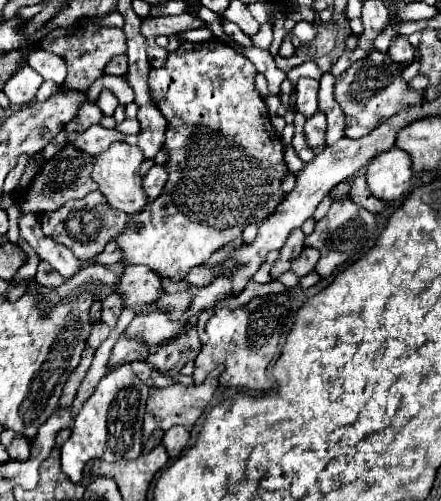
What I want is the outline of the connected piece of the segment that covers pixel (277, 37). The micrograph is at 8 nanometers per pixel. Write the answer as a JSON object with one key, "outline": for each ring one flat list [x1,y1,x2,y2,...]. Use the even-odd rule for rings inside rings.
{"outline":[[276,19,274,21,274,42,270,46,270,54,276,56,278,54,278,48,280,48,284,36,287,34,286,28,284,27,284,19]]}

